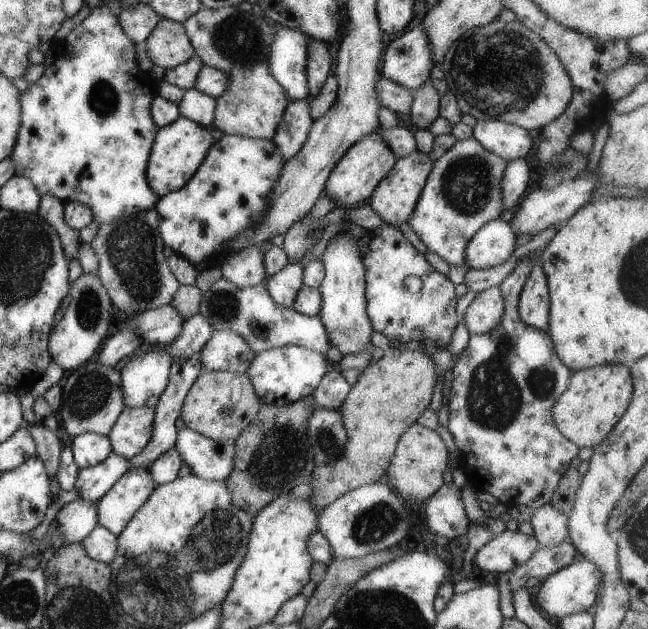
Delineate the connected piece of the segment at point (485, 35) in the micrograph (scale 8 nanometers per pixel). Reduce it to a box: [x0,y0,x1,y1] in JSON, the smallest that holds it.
[442,18,574,133]

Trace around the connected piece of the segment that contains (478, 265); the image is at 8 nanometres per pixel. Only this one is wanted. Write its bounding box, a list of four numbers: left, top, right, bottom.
[466,217,517,269]

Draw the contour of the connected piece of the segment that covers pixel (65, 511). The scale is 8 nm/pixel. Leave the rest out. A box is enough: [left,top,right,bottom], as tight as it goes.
[53,498,98,544]

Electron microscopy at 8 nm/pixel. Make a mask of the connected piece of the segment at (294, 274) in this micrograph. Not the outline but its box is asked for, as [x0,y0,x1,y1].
[266,262,305,309]

